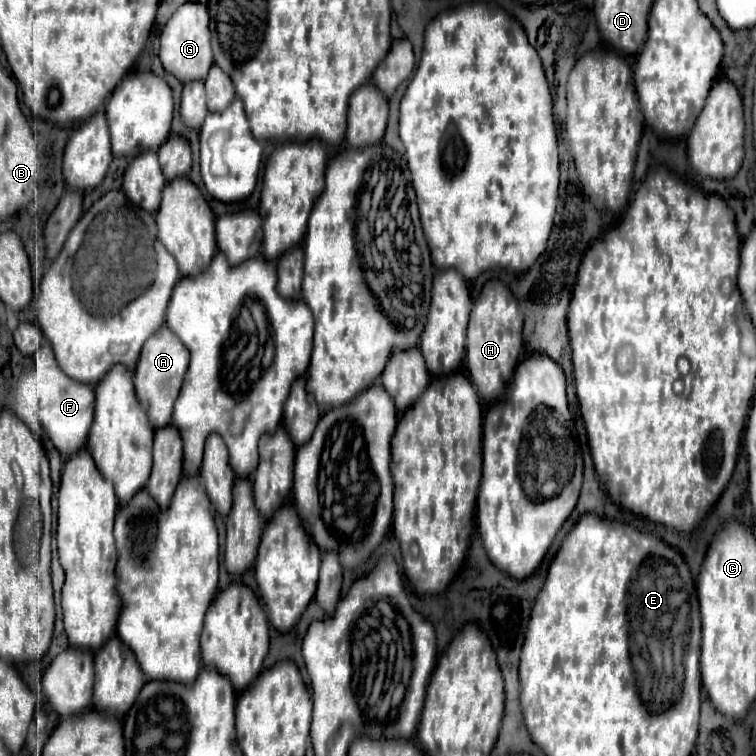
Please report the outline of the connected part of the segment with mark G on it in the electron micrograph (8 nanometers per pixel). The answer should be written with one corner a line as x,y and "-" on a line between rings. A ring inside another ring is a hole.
188,1
176,9
160,33
160,61
166,71
174,73
182,83
194,79
206,79
212,59
210,31
208,31
208,9
198,1

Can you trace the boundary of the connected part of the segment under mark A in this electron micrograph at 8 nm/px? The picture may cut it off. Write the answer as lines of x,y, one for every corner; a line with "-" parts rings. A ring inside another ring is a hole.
168,325
160,327
160,331
156,331
156,335
152,335
148,343
144,343
144,351
140,353
140,363
136,365
134,371
134,385
140,403
148,411
148,419
156,429
168,425
172,419
172,407
180,393
182,379
188,371
188,359
190,359
188,349
184,347
184,343
180,343
180,339
176,339
176,335
172,335

